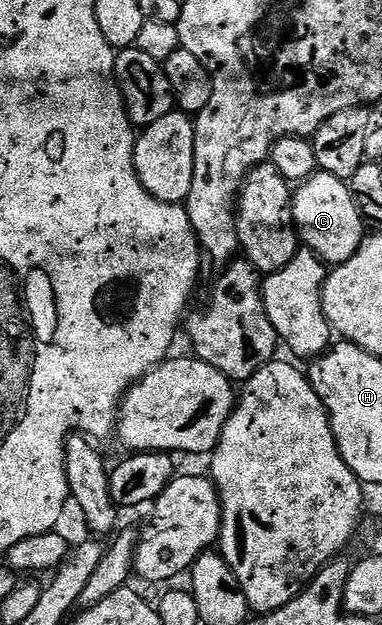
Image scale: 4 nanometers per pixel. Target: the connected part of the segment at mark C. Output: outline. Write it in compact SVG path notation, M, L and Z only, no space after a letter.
M316 171L314 176L298 185L293 192L291 209L300 241L328 266L349 262L364 242L363 213L355 204L348 181L339 180L333 174Z

